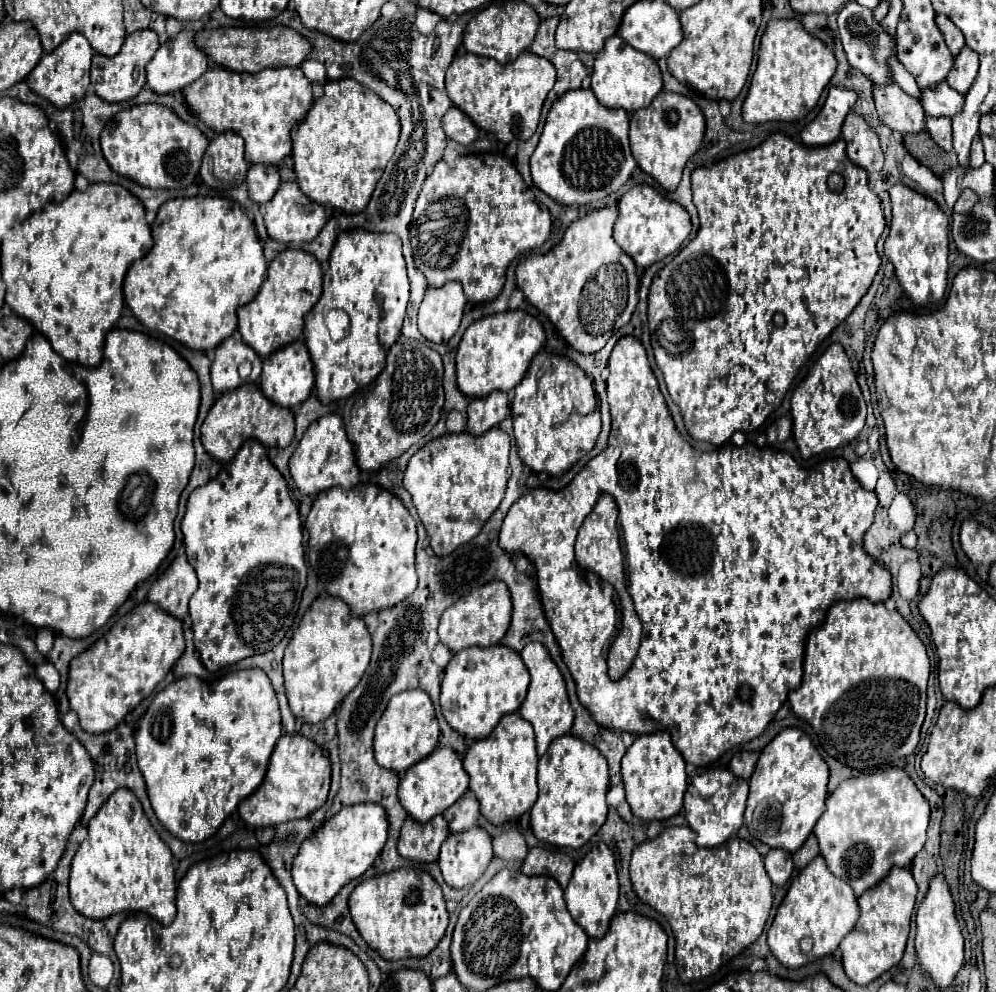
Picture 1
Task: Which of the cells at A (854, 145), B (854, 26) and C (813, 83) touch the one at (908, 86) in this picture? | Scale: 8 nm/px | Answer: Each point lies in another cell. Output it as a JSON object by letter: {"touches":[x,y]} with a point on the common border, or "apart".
{"A":"apart","B":{"touches":[887,67]},"C":"apart"}

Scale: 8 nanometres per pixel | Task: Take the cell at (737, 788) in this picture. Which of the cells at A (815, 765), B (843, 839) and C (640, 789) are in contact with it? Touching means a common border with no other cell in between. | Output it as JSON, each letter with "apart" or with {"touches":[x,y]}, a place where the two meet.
{"A":{"touches":[745,802]},"B":"apart","C":{"touches":[684,795]}}

